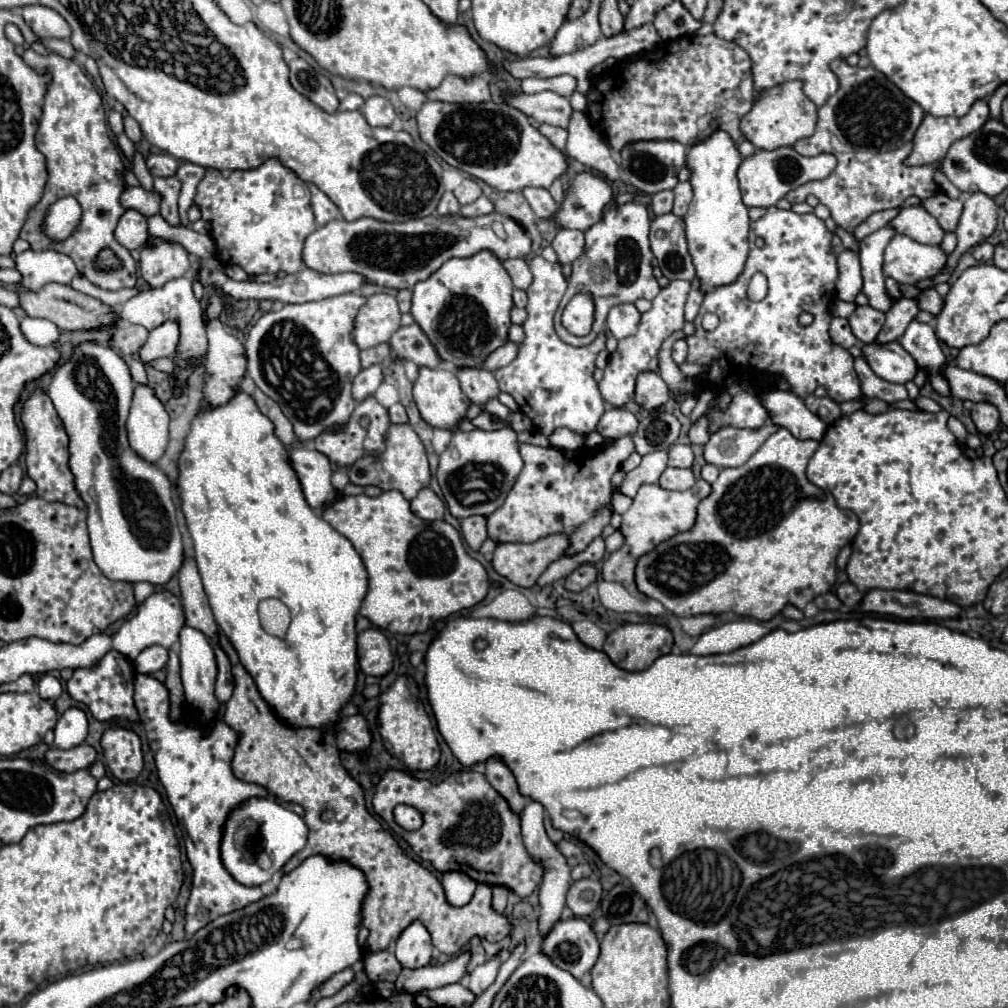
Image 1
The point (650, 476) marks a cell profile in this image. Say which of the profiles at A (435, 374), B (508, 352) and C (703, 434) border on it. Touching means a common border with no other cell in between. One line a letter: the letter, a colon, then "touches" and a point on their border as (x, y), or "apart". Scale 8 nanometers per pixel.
A: apart
B: apart
C: apart

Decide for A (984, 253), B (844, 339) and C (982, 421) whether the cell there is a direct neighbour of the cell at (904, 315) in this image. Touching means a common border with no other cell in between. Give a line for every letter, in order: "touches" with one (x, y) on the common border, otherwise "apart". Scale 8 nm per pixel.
A: apart
B: apart
C: apart

